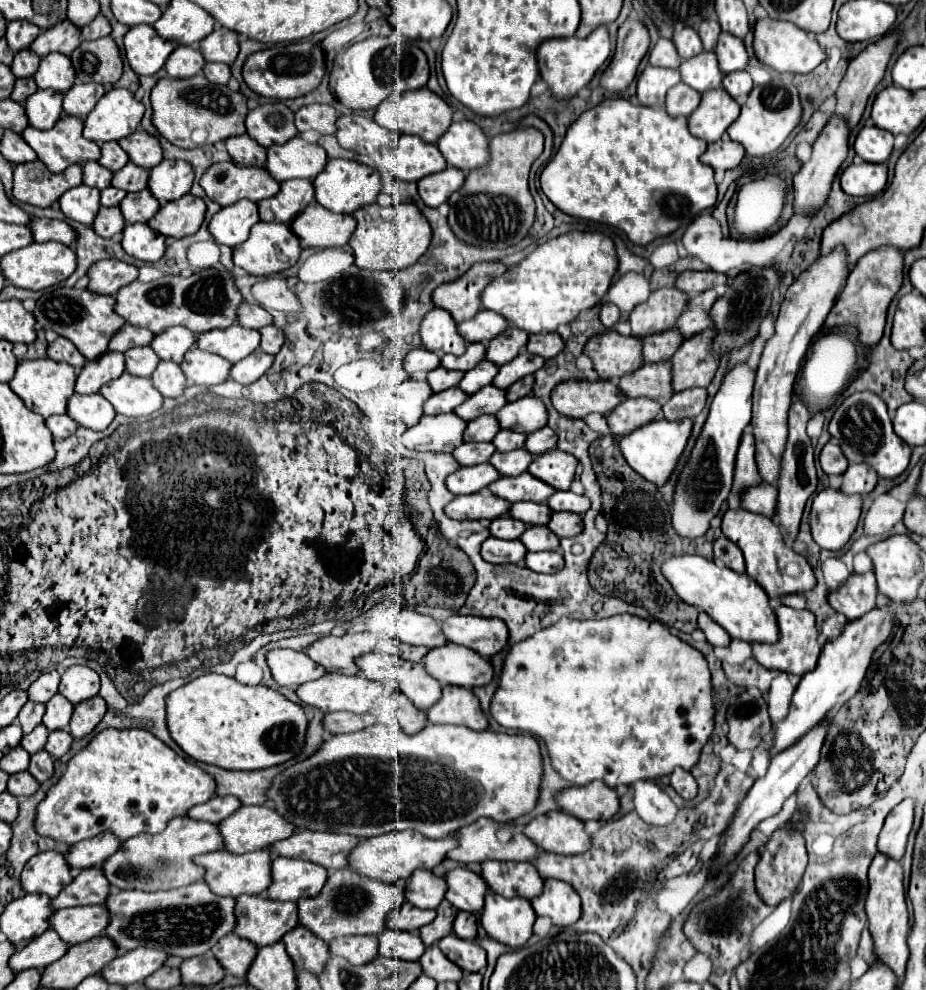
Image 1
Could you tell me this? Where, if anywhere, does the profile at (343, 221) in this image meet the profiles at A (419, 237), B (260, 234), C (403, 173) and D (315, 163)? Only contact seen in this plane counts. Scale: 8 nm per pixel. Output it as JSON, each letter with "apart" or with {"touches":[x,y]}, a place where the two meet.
{"A":{"touches":[354,229]},"B":{"touches":[295,234]},"C":"apart","D":"apart"}

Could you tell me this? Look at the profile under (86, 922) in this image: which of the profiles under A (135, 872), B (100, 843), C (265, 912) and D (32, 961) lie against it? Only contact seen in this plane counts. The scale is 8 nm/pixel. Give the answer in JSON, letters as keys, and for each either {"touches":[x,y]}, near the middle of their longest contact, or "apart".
{"A":"apart","B":"apart","C":"apart","D":{"touches":[59,936]}}

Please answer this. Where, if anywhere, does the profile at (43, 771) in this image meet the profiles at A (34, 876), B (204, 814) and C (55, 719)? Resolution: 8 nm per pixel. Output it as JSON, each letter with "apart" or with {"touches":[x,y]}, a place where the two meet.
{"A":"apart","B":"apart","C":"apart"}

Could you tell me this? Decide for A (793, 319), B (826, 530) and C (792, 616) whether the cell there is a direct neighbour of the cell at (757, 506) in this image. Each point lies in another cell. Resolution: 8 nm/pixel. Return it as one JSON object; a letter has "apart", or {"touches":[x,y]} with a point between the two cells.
{"A":{"touches":[768,484]},"B":"apart","C":"apart"}

